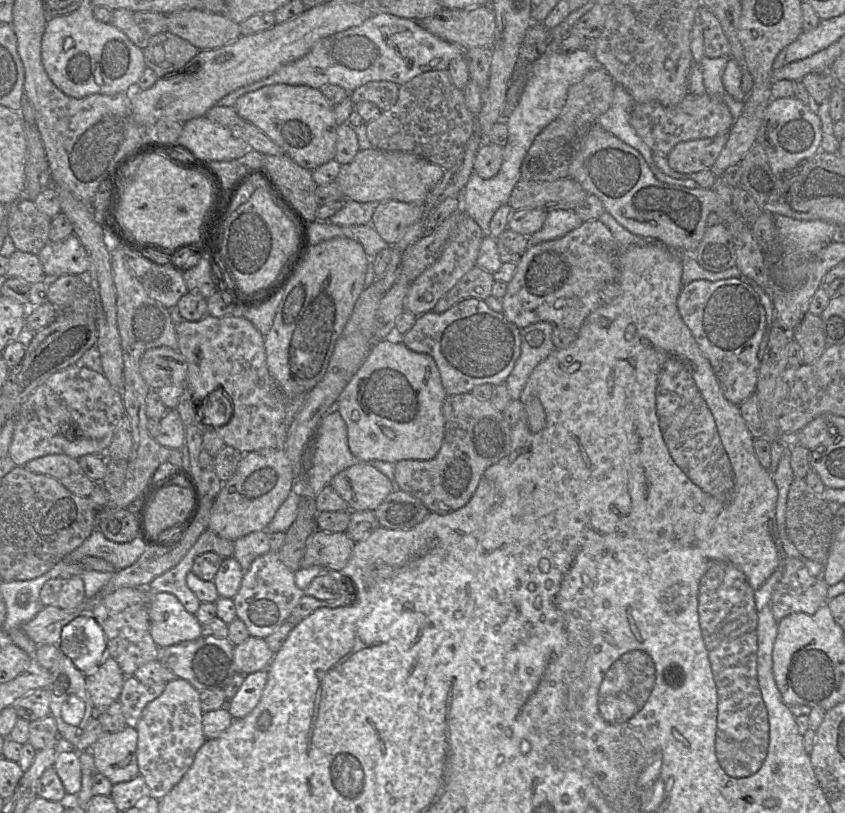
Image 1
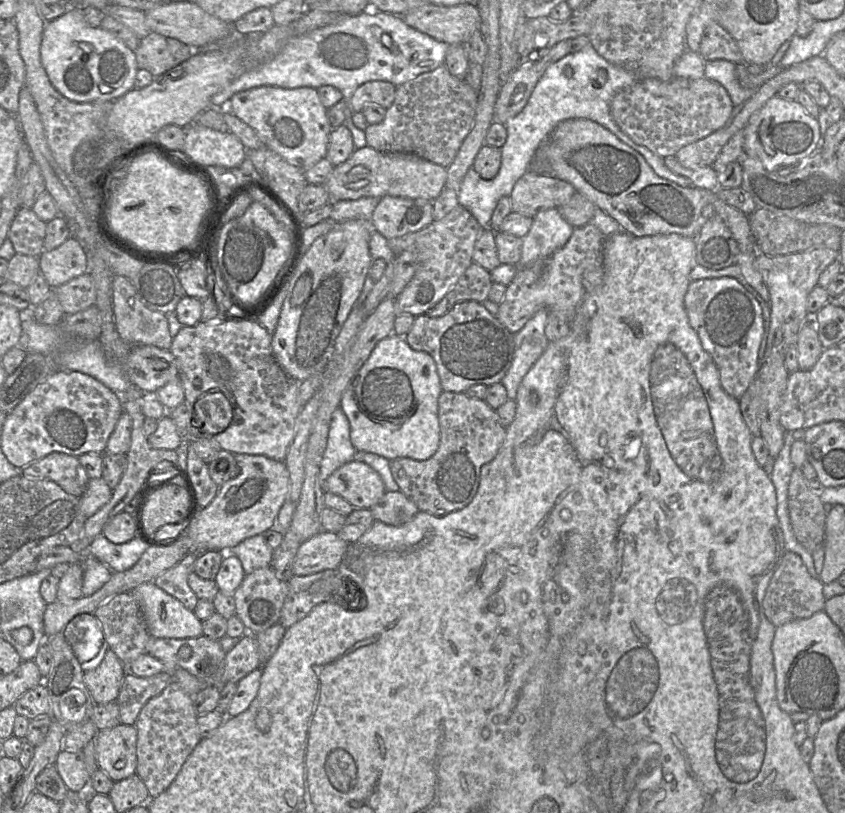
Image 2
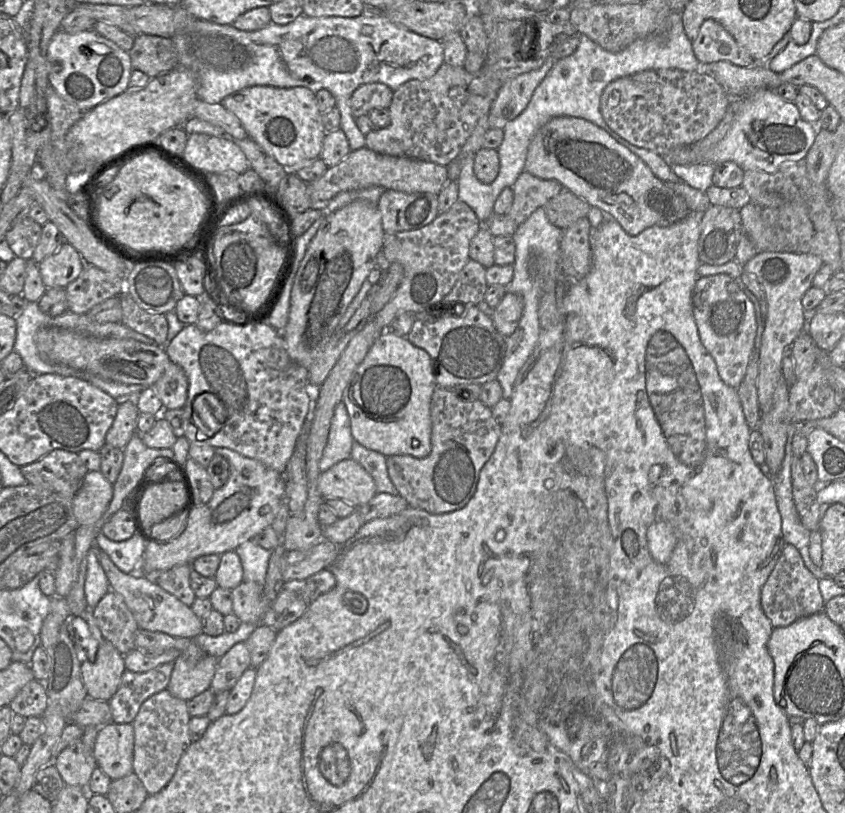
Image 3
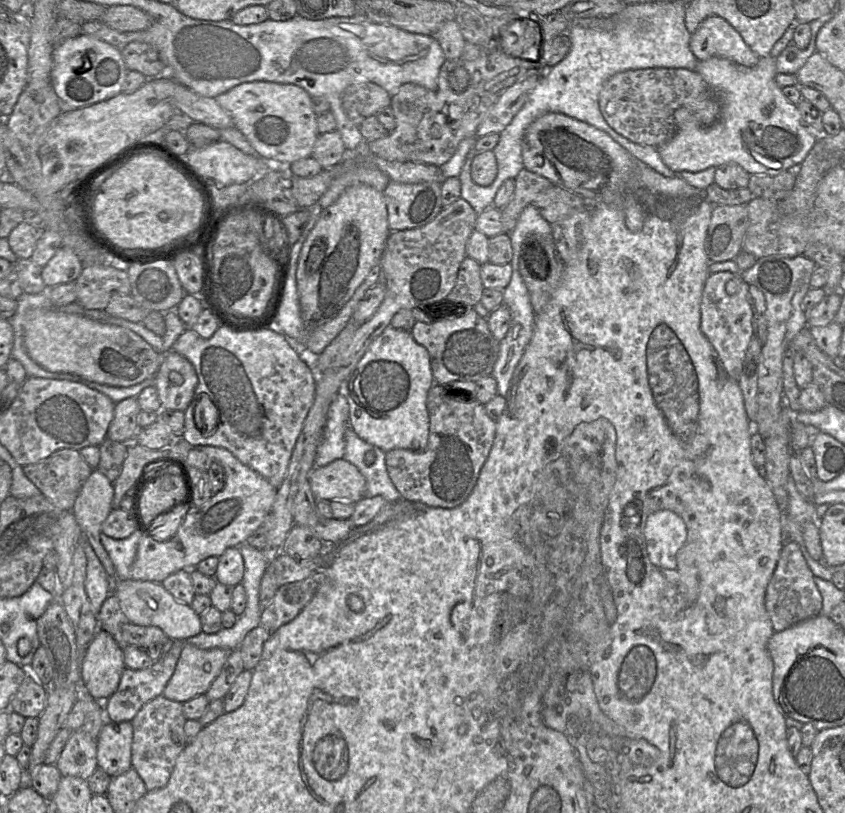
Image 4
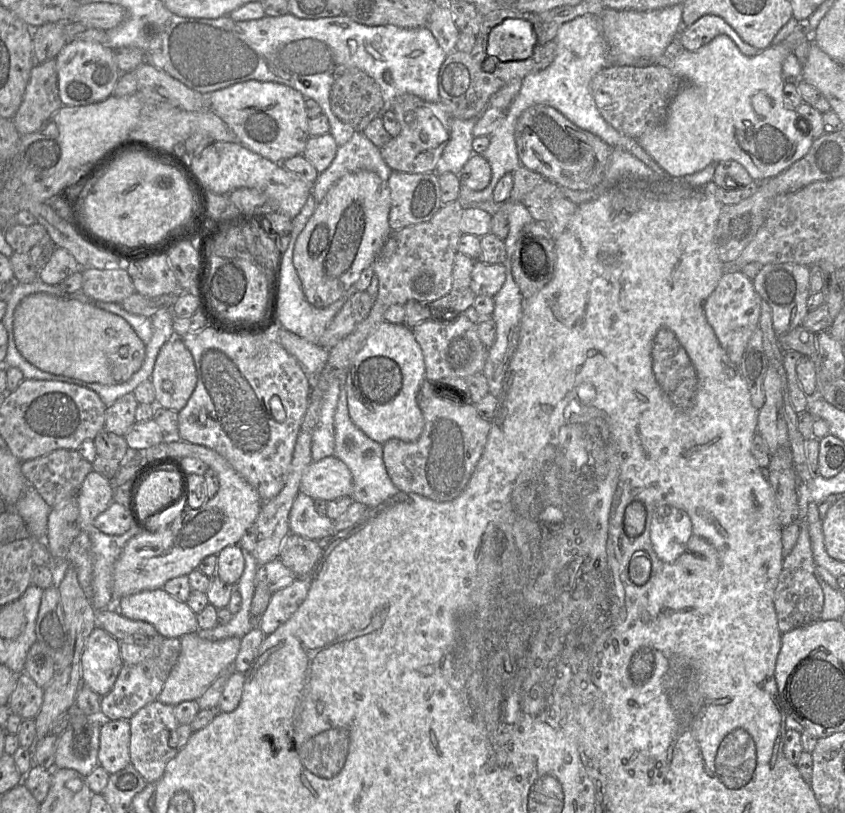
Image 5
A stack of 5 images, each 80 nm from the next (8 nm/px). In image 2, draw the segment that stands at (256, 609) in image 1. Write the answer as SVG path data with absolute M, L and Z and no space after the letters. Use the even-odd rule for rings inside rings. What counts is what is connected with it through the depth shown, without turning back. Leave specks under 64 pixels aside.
M271 566L256 569L244 576L242 583L232 595L235 601L235 615L242 621L246 631L256 636L278 623L281 609L288 594L288 581L279 579Z

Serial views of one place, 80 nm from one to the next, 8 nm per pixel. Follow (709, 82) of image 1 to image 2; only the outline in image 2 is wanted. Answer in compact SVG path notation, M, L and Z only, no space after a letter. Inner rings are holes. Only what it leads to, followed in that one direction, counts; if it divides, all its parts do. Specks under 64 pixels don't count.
M725 59L705 61L704 76L726 89L733 106L742 104L758 90L743 87L736 75L736 64Z

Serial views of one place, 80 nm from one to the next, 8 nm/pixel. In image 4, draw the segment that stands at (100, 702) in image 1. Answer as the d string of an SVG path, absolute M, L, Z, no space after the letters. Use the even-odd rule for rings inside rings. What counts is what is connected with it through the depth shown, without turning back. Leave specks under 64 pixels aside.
M99 629L83 654L81 687L94 700L105 702L117 689L125 669L121 646Z

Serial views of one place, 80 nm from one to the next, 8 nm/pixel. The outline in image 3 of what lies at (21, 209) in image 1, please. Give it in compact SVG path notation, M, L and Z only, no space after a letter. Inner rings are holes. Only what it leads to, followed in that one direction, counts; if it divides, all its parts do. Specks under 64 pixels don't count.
M25 216L7 232L5 239L16 257L32 261L42 234L42 227L29 216Z

